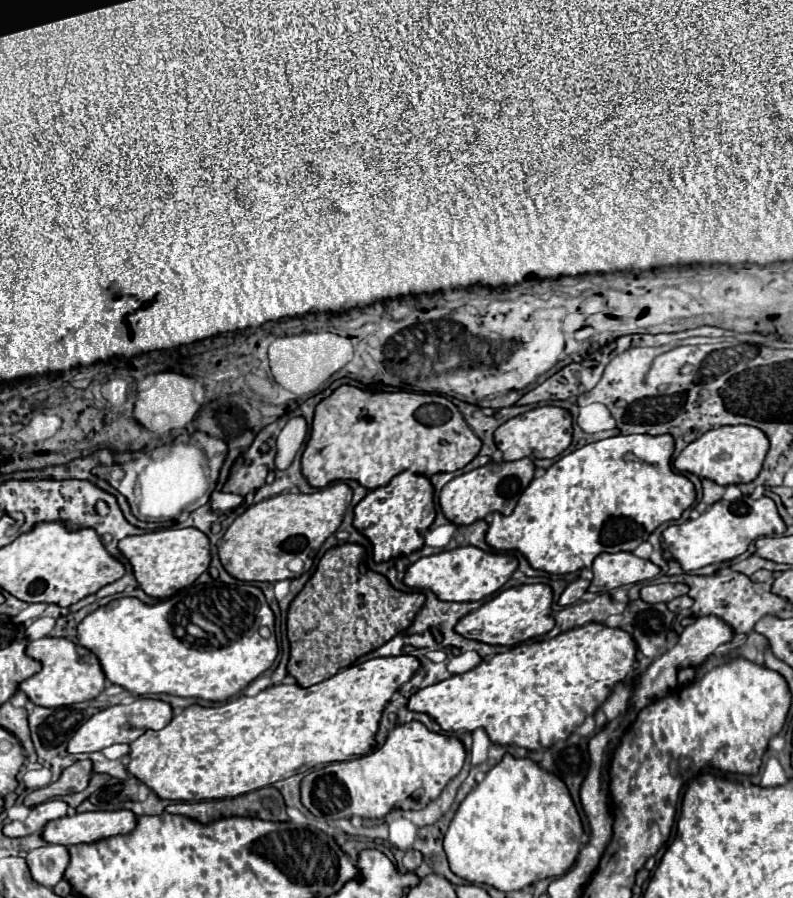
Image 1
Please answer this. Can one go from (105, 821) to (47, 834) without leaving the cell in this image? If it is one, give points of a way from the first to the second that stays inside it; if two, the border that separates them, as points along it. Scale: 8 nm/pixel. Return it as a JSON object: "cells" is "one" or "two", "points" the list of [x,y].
{"cells":"one","points":[[91,817],[70,824],[60,833]]}

